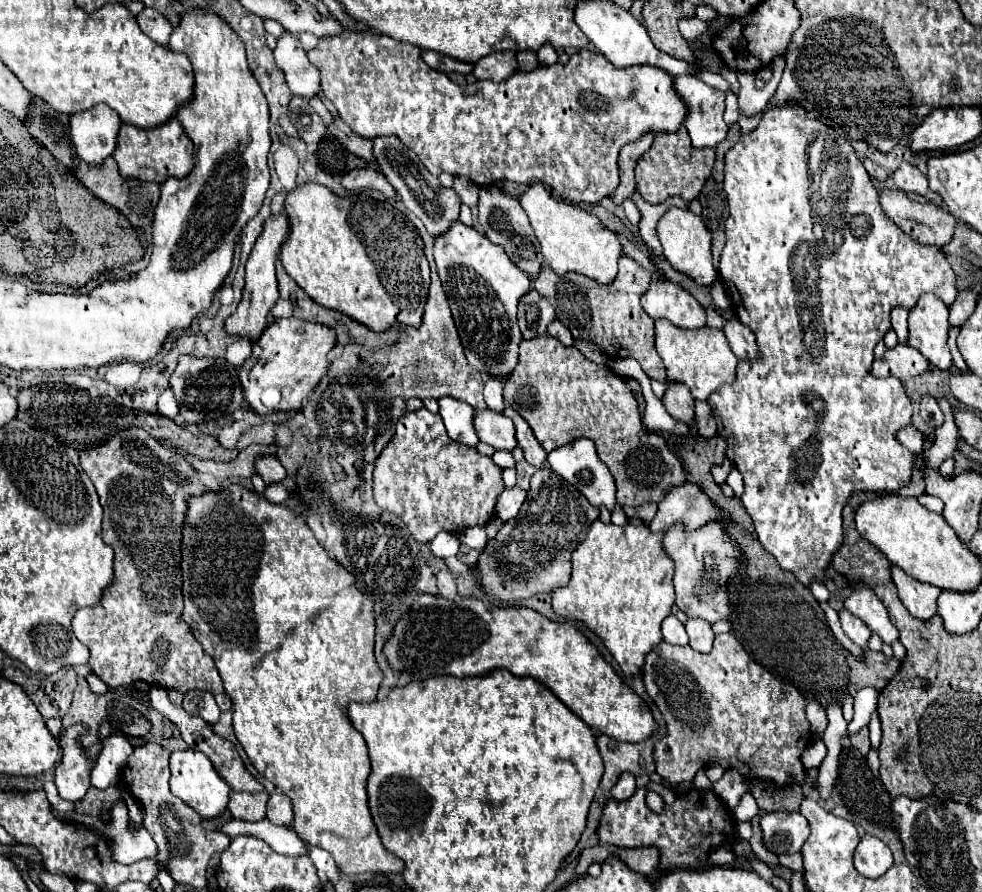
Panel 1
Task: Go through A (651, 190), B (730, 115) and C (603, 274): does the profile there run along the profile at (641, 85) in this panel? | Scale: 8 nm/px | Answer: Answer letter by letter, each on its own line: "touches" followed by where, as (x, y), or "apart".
A: touches (668, 132)
B: apart
C: touches (556, 195)

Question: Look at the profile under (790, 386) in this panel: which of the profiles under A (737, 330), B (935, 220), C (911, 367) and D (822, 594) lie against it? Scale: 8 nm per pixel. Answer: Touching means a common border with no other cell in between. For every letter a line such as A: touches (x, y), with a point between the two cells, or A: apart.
A: touches (755, 340)
B: touches (899, 226)
C: touches (883, 376)
D: touches (817, 581)

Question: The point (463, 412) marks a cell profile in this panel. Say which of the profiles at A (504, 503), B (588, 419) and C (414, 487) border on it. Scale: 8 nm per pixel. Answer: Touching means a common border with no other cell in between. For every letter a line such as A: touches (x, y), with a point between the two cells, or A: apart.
A: apart
B: apart
C: touches (452, 437)

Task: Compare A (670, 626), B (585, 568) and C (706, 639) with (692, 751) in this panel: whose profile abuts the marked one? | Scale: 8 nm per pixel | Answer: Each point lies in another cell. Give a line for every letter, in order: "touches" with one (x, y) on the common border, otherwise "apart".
A: touches (675, 644)
B: touches (647, 654)
C: touches (700, 651)

